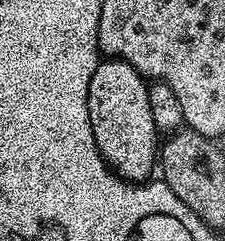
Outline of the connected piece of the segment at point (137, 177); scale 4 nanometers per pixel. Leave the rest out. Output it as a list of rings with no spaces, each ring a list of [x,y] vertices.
[[[115,59],[101,60],[100,66],[92,72],[90,75],[90,87],[88,88],[88,98],[86,99],[86,107],[88,108],[88,114],[90,115],[90,131],[94,131],[94,143],[98,143],[98,151],[104,157],[104,162],[109,165],[112,170],[123,177],[126,181],[135,181],[137,183],[143,183],[153,176],[152,168],[157,168],[158,165],[158,131],[154,127],[154,118],[150,112],[150,95],[148,94],[149,82],[140,74],[134,67],[130,67],[130,63],[125,61],[118,61]]]

